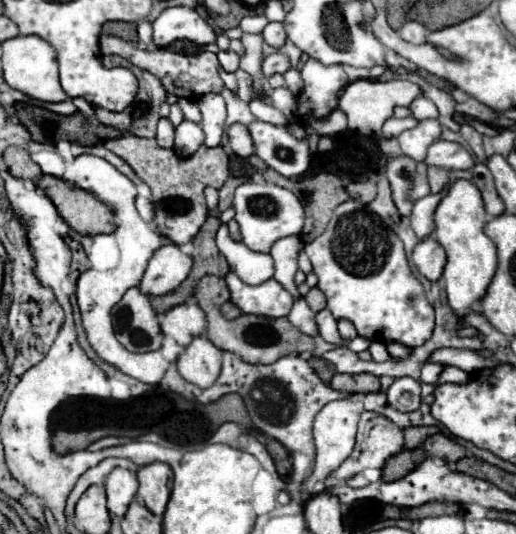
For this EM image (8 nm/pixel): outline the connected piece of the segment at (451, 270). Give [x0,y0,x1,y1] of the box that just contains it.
[436,179,498,317]

